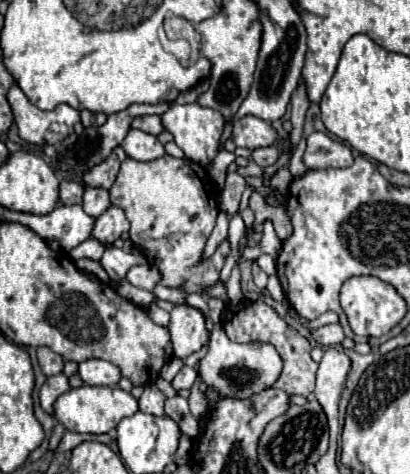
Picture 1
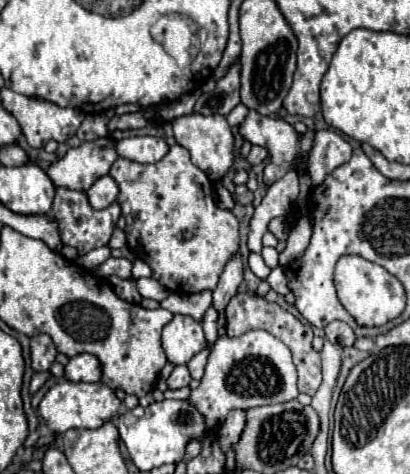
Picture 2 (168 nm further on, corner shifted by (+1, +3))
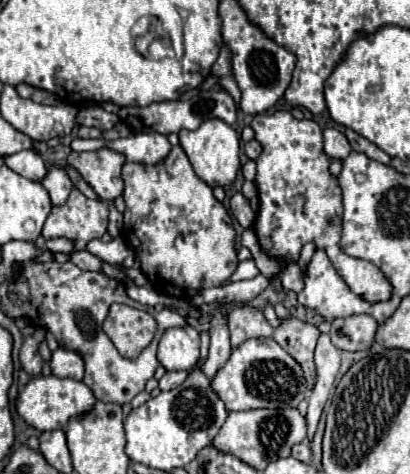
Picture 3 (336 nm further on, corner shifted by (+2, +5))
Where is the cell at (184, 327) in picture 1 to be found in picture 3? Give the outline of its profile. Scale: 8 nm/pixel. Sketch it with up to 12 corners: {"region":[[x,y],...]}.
{"region":[[170,327],[158,343],[168,371],[190,371],[200,357],[200,333]]}

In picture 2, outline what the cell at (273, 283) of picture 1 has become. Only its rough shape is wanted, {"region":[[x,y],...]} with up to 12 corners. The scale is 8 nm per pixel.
{"region":[[249,253],[249,269],[267,279],[271,269],[263,263],[259,253]]}

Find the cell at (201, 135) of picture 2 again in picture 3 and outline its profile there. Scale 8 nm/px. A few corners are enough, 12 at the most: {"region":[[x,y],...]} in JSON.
{"region":[[222,119],[182,129],[180,145],[210,187],[240,169],[238,133]]}

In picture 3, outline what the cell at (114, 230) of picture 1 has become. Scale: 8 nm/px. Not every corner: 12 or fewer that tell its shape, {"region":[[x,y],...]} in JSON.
{"region":[[74,187],[64,205],[54,205],[44,239],[88,241],[108,229],[108,205]]}

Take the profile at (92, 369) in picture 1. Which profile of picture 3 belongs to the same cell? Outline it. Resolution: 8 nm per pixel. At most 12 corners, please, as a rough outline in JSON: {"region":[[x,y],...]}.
{"region":[[58,347],[50,367],[56,377],[84,377],[82,357]]}

